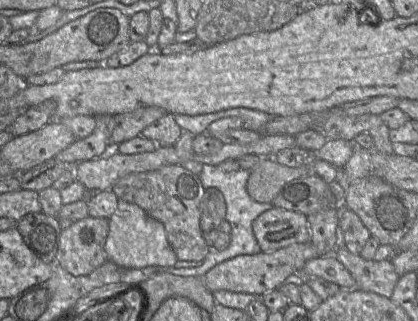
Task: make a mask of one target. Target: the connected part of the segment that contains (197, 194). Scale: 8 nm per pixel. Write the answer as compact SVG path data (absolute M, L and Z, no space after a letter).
M180 164L167 165L152 171L125 175L114 183L112 191L118 199L139 206L163 224L168 243L178 260L202 261L207 256L210 247L200 227L205 188L198 175Z

